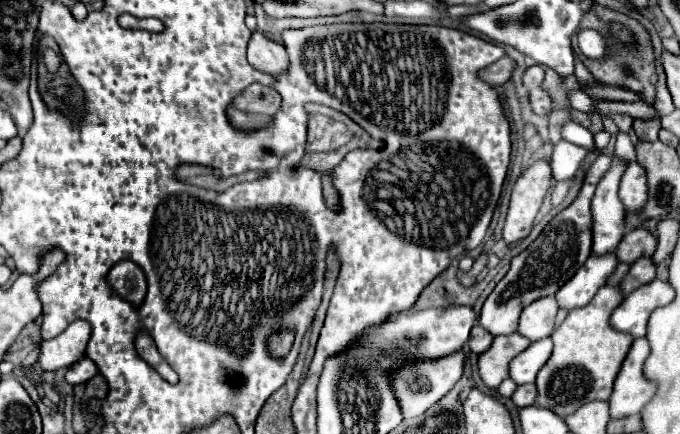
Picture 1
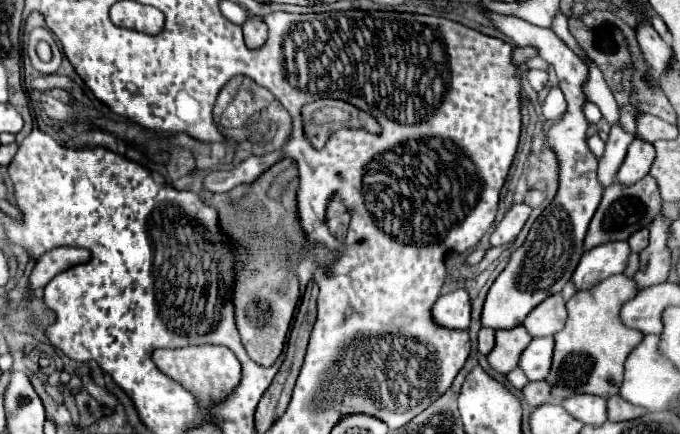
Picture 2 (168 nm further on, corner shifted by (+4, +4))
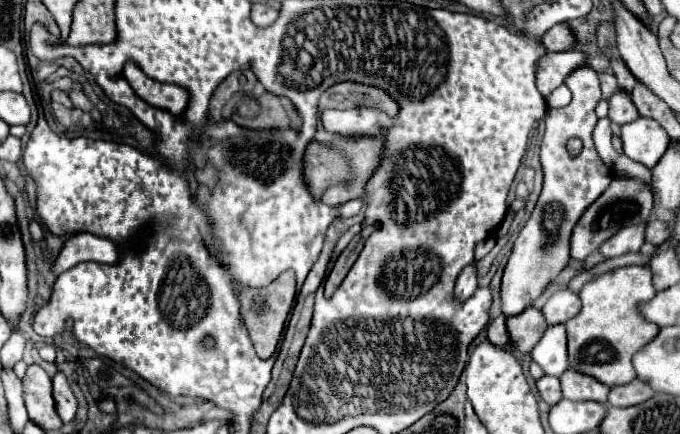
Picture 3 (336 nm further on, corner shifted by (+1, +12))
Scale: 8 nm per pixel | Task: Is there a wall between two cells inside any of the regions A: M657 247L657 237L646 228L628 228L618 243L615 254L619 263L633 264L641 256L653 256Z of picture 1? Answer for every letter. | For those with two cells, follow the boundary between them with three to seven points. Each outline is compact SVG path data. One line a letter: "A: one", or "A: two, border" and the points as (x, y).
A: one

